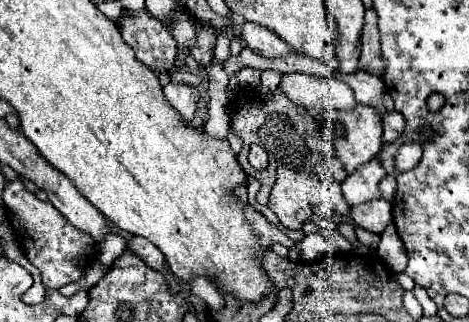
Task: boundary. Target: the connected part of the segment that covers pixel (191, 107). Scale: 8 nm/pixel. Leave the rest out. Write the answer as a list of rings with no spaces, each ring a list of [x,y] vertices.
[[[167,85],[163,87],[163,95],[169,101],[169,105],[181,115],[181,119],[185,123],[191,123],[197,111],[197,103],[199,103],[199,91],[197,87],[189,87],[189,85]]]

